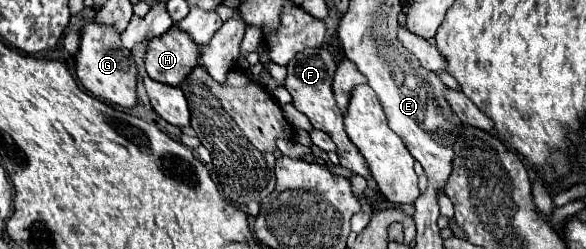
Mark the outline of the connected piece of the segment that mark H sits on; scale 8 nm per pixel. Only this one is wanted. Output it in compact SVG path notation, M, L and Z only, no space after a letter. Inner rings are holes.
M171 27L161 37L153 37L145 55L147 75L165 85L181 85L181 81L199 65L199 47L193 39Z

